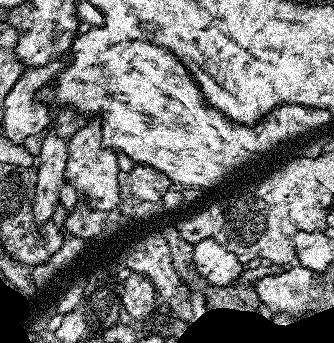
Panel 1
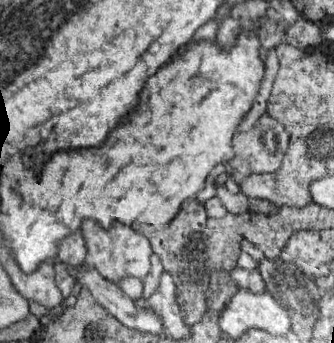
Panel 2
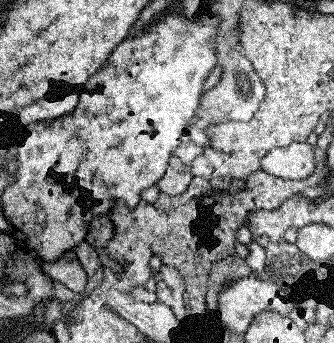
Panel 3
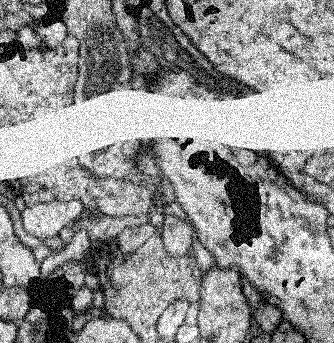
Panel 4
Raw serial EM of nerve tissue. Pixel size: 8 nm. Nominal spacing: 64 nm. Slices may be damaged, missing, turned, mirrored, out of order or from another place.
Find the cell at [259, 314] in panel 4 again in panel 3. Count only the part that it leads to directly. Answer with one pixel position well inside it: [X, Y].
[87, 255]

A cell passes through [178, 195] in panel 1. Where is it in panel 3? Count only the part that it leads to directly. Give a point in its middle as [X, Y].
[200, 167]

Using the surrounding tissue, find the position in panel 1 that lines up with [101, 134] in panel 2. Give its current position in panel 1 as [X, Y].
[216, 100]

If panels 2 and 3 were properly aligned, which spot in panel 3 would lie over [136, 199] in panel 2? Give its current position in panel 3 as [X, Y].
[115, 161]

